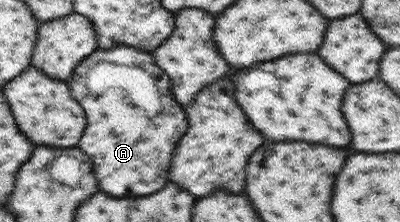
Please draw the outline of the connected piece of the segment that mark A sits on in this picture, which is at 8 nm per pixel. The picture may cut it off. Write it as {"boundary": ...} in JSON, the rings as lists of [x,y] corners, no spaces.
{"boundary":[[[115,46],[109,50],[99,48],[75,68],[69,88],[87,114],[87,128],[77,146],[91,156],[99,188],[117,198],[145,196],[161,190],[169,182],[173,150],[179,138],[187,132],[187,116],[181,104],[173,98],[169,76],[155,64],[155,58],[149,52],[135,50],[133,46]]]}

